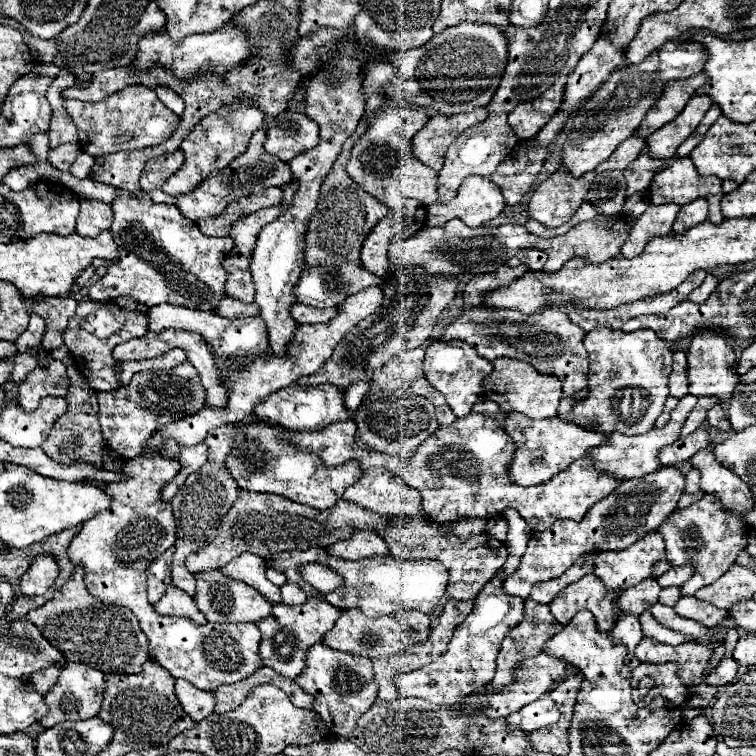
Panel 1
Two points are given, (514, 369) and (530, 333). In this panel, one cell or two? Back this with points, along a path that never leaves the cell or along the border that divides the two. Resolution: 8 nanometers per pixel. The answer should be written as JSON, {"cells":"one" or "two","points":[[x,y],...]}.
{"cells":"two","points":[[492,363],[492,360],[500,358],[518,359],[522,362],[528,362],[540,374],[555,376],[560,380],[563,395]]}

